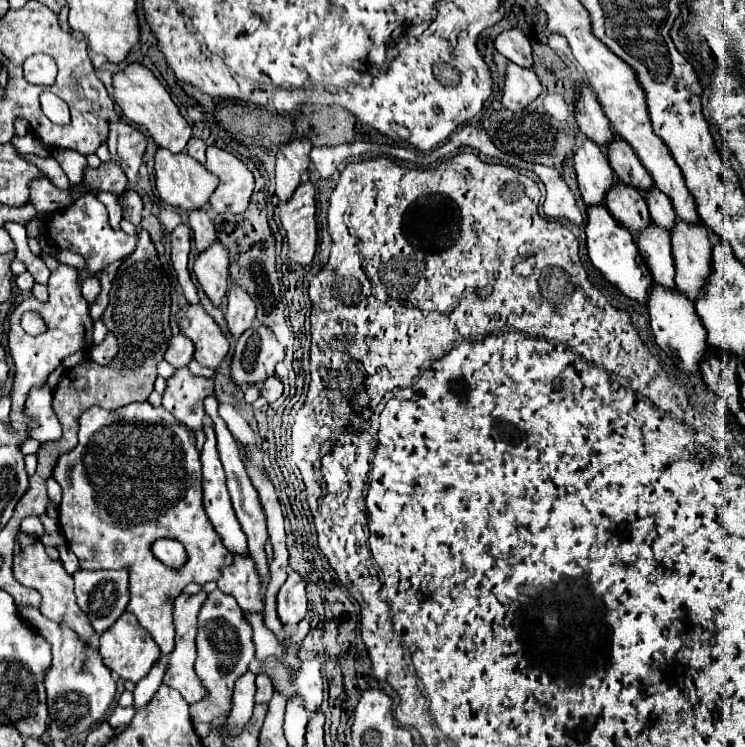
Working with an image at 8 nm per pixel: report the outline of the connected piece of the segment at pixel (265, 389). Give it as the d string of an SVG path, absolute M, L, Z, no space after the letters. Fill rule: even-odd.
M268 378L268 380L264 382L260 394L266 398L266 402L270 402L270 404L276 402L276 400L282 396L282 382L280 382L278 378Z

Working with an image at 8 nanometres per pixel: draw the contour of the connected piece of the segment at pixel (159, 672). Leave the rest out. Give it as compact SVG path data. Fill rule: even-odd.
M162 656L154 664L154 670L150 670L150 674L146 678L142 678L142 682L136 684L136 690L134 690L134 708L142 708L142 706L146 706L152 700L152 696L156 694L156 690L162 684L166 668L168 668L168 656Z

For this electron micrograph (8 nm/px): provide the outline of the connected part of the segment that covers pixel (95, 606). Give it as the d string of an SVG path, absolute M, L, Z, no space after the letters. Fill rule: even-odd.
M76 570L74 572L74 594L76 594L76 604L86 612L90 624L94 626L96 634L102 634L120 618L120 614L128 606L128 574L126 570Z

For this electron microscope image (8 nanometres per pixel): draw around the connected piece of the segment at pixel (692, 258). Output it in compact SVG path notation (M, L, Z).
M676 216L670 238L676 268L674 282L694 302L704 276L710 274L712 240L708 228L704 224L690 224Z

